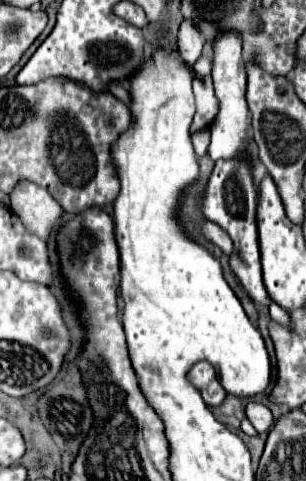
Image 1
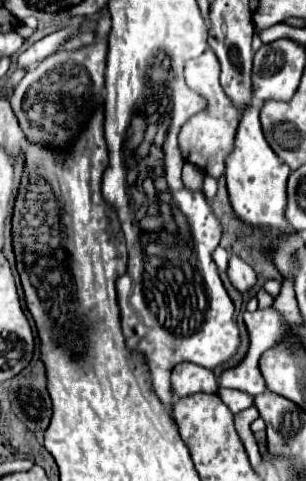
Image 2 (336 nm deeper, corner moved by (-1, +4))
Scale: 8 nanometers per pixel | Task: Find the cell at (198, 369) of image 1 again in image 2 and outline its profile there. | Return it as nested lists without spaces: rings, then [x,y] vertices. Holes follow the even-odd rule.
[[[179,363],[173,369],[171,383],[177,397],[187,397],[195,393],[217,393],[219,389],[213,371],[195,363]]]

